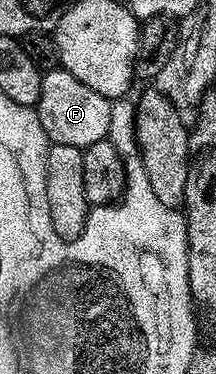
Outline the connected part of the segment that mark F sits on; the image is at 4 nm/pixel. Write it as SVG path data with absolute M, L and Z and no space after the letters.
M65 68L47 69L41 80L41 98L35 105L36 119L42 122L42 130L46 130L52 144L85 149L94 146L94 142L108 139L113 101L98 94L98 90L90 90L86 82L78 82Z

